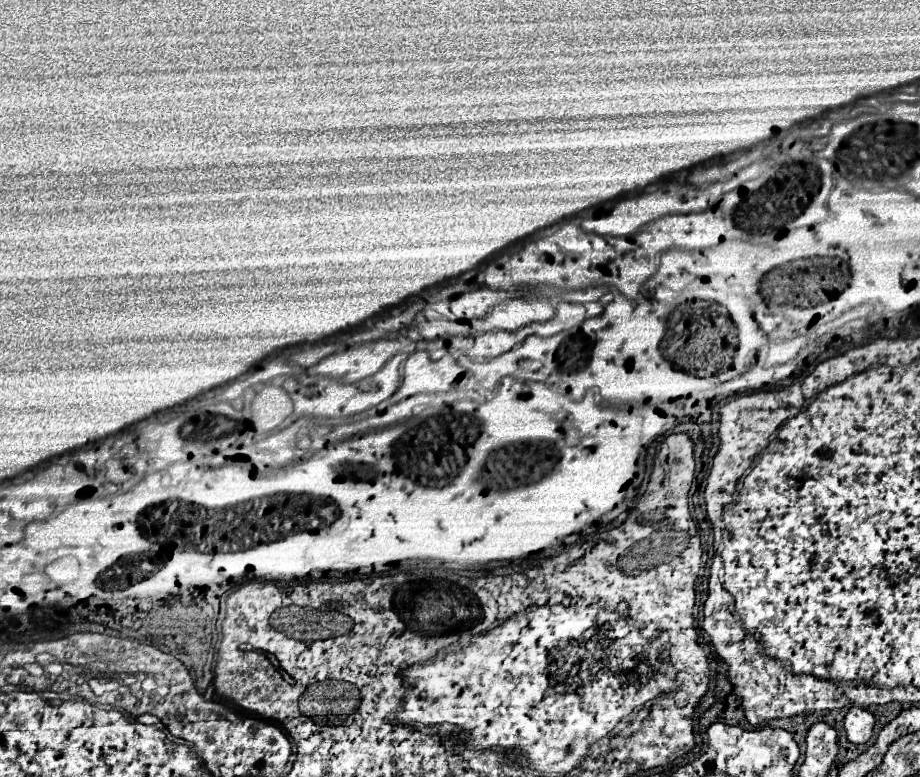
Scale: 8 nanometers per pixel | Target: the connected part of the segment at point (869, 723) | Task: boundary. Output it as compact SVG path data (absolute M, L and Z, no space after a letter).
M854 706L844 716L846 738L850 742L854 742L854 744L862 744L862 742L870 740L872 728L874 728L874 716L868 710L864 710L864 708L856 708Z

